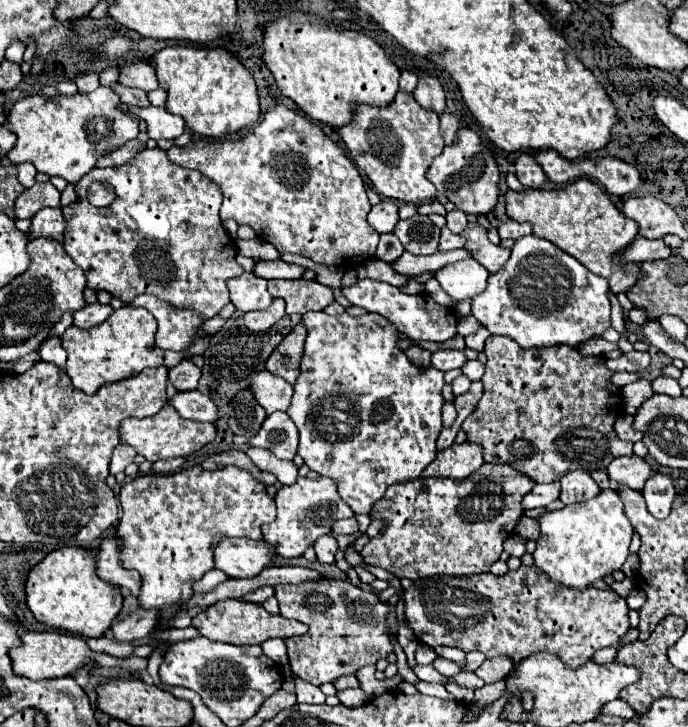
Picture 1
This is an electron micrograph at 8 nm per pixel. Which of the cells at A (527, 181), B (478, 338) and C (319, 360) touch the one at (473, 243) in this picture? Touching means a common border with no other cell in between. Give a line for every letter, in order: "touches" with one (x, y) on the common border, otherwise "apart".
A: apart
B: apart
C: apart

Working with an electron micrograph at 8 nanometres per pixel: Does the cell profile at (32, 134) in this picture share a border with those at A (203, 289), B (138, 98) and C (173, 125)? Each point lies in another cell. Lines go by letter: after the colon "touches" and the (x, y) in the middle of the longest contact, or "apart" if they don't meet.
A: touches (86, 174)
B: touches (116, 94)
C: touches (136, 116)

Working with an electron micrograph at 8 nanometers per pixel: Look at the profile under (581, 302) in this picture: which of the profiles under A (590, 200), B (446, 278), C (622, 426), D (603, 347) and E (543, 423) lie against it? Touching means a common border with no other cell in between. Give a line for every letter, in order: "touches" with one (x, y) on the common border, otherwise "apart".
A: touches (573, 257)
B: touches (484, 289)
C: apart
D: touches (589, 339)
E: touches (532, 348)

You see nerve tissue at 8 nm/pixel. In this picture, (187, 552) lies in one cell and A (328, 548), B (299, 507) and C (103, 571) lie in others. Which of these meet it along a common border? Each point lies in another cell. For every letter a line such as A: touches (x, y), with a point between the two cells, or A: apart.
A: apart
B: touches (269, 522)
C: touches (127, 568)

